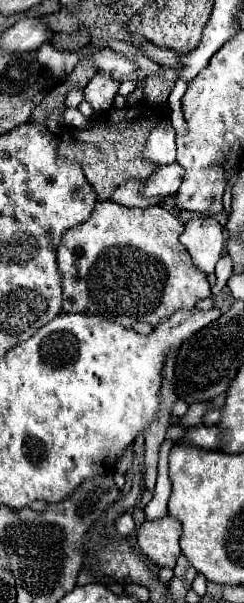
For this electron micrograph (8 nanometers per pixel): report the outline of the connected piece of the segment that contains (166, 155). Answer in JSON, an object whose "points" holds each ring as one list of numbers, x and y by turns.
{"points":[[171,126,155,128,147,138,147,160,157,166,171,164,175,160,175,132]]}

